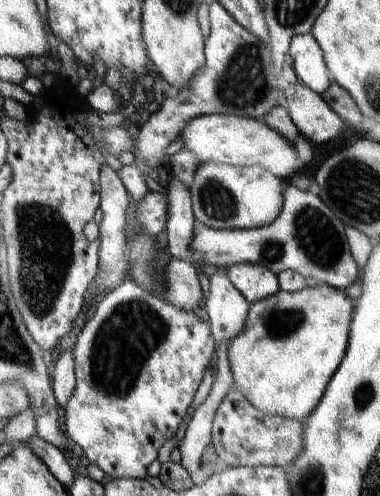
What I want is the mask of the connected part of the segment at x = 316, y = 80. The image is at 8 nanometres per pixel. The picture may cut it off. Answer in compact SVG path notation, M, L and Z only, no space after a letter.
M311 33L294 36L290 42L289 54L298 80L316 94L324 94L332 78L314 36Z

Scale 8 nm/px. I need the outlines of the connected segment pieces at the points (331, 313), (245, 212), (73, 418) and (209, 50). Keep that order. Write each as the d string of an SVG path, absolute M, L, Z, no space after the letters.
M322 284L315 288L305 287L294 293L279 291L272 297L250 303L242 332L227 343L226 354L235 387L238 387L248 402L262 414L294 420L310 416L320 404L328 382L332 380L346 355L353 304L354 300L344 291Z
M199 164L189 190L195 220L214 230L249 230L268 226L282 212L286 185L262 166Z
M127 278L116 290L106 293L104 298L99 300L94 316L88 319L82 332L78 334L73 353L76 385L68 406L64 408L65 432L70 443L80 446L84 451L84 457L92 465L100 468L106 474L107 479L146 479L148 477L147 468L157 460L159 450L168 439L177 435L178 428L180 428L180 424L182 424L188 408L193 402L204 373L214 361L215 347L208 323L201 320L193 311L179 310L173 305L167 304L165 300L159 300L156 296L148 294L138 284L134 284Z
M213 1L209 5L209 24L210 33L208 39L205 40L205 56L206 64L198 70L192 78L188 91L180 90L176 98L168 98L164 104L160 106L160 110L152 114L148 120L140 126L140 133L137 140L137 150L134 152L134 164L130 166L122 166L117 172L118 178L122 180L124 188L134 202L140 202L148 192L152 190L148 184L150 179L149 173L154 168L160 169L166 155L166 148L169 144L180 137L180 132L184 130L186 122L190 122L196 116L205 115L233 115L238 117L248 117L260 120L276 106L286 108L286 98L284 98L284 89L289 82L281 77L276 78L274 64L272 64L272 48L268 42L262 42L260 38L256 38L250 30L246 30L244 26L240 26L232 16L217 2Z

